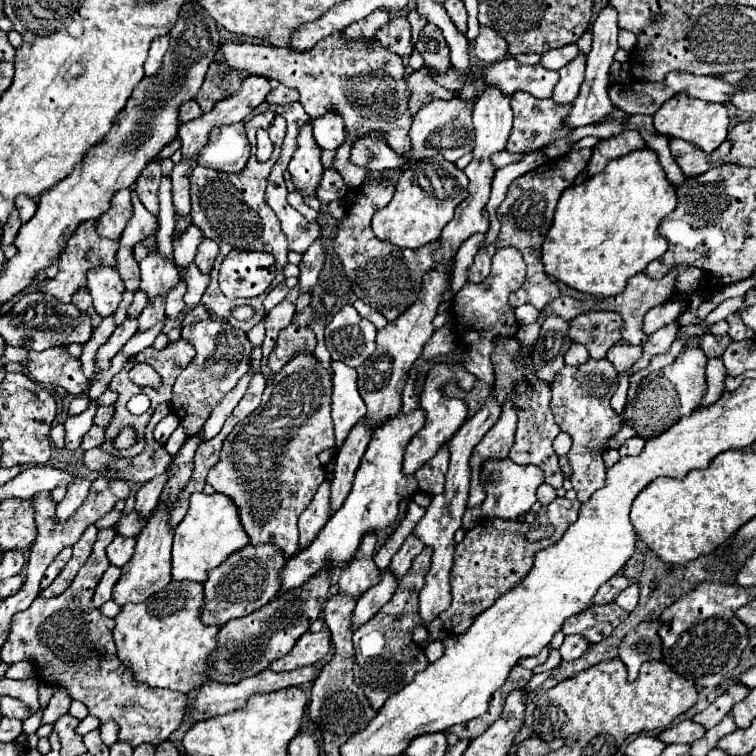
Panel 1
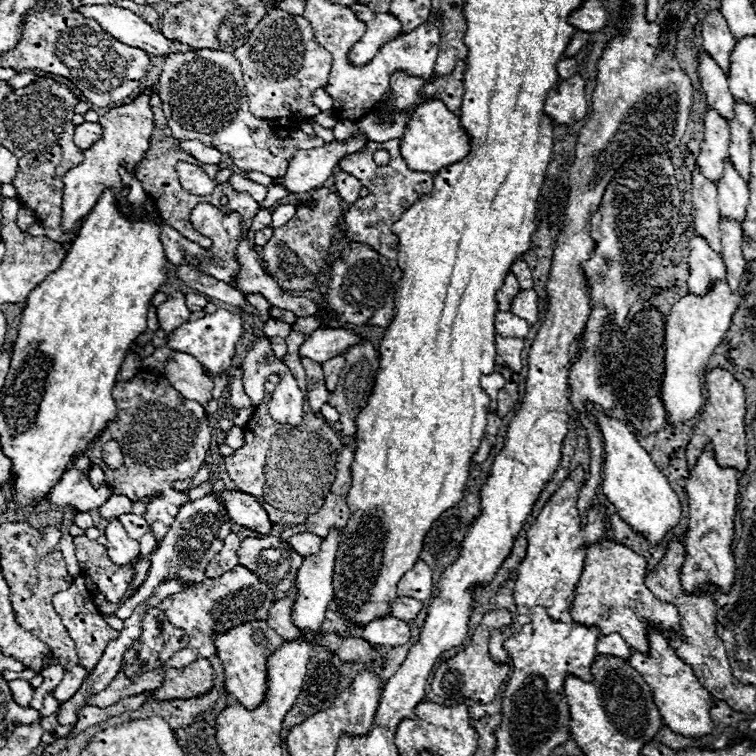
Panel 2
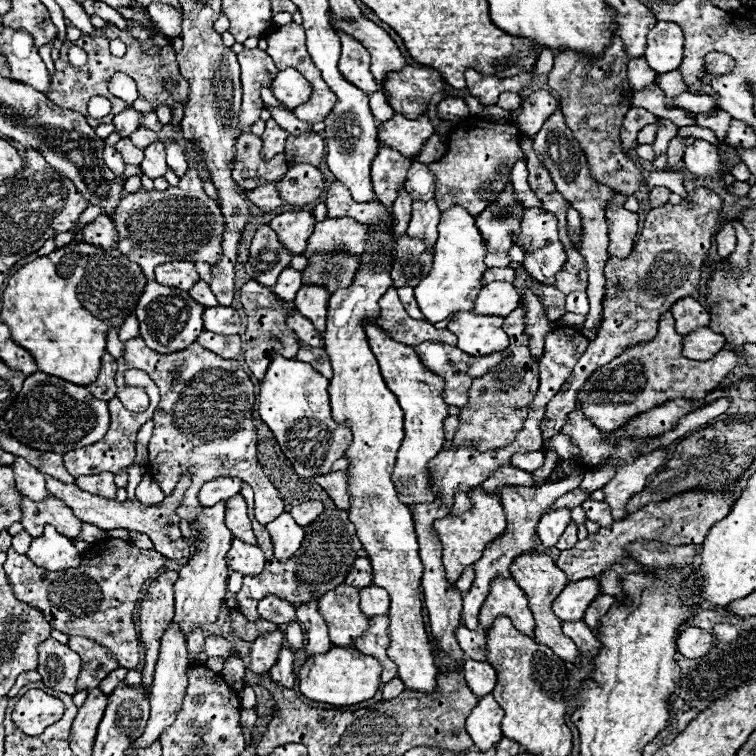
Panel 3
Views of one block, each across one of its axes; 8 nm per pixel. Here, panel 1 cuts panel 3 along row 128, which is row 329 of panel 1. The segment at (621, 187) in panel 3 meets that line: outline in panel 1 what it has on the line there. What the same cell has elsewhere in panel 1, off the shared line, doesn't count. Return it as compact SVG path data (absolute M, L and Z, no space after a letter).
M586 312L570 322L570 336L588 348L592 358L606 358L606 352L622 340L622 318L616 312Z

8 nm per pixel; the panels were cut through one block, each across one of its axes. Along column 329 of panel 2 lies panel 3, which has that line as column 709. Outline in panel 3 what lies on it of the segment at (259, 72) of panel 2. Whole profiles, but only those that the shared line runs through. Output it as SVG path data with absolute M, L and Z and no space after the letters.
M710 52L708 56L704 56L704 72L710 76L724 76L728 72L732 72L734 66L730 66L730 56L728 54L720 54L720 52Z

